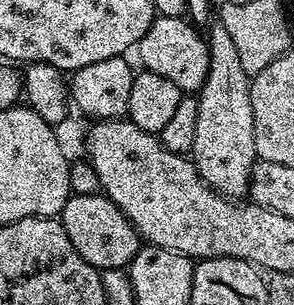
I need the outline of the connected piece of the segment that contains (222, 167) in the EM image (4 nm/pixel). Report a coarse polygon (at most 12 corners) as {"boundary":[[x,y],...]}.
{"boundary":[[223,24],[208,28],[190,157],[225,198],[258,161],[252,78]]}

